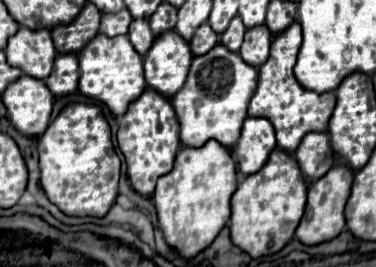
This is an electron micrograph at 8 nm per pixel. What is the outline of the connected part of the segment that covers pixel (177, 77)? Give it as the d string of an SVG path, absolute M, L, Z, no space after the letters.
M176 31L158 35L144 55L144 73L148 87L160 91L164 97L174 97L188 75L192 63L192 51Z

